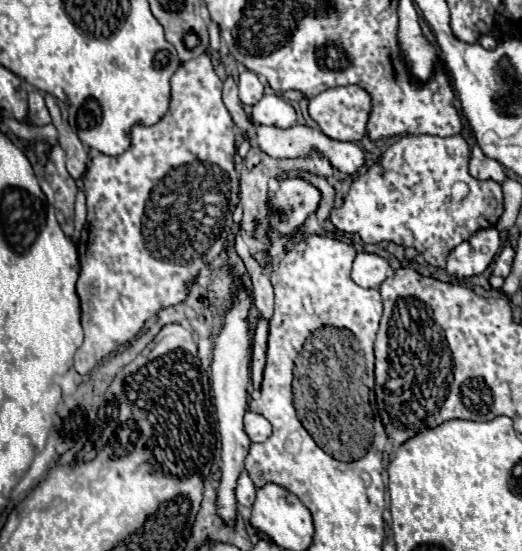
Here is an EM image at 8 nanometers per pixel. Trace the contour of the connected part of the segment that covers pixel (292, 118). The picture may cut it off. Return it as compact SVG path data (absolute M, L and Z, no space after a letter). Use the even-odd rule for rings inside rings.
M278 94L264 96L258 104L252 106L250 116L258 124L268 124L268 126L278 126L278 128L292 128L298 122L298 116L292 104L280 98Z

